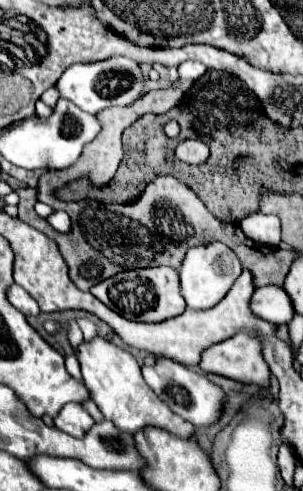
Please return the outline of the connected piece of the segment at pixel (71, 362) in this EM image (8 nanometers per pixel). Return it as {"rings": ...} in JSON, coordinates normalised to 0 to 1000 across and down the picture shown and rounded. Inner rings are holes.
{"rings":[[[244,721],[215,727],[215,745],[238,768],[264,778],[274,778],[264,743]]]}

